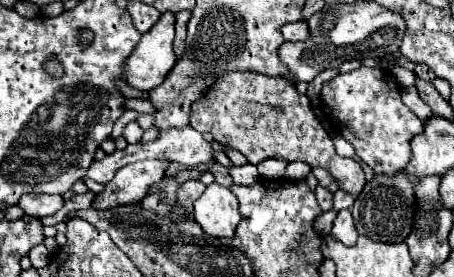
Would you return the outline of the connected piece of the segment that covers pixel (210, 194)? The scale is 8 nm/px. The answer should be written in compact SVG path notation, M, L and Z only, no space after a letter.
M213 182L195 202L195 222L211 236L233 236L239 220L239 202L227 186Z

